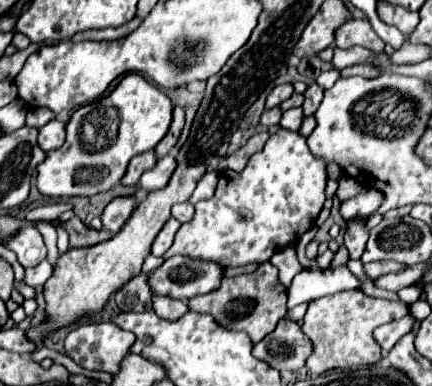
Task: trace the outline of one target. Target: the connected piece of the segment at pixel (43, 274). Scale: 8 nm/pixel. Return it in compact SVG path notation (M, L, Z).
M43 260L39 266L35 266L35 268L27 268L25 270L25 278L23 278L23 282L27 284L27 286L41 286L41 284L45 284L45 280L51 276L51 264L47 262L47 260Z

